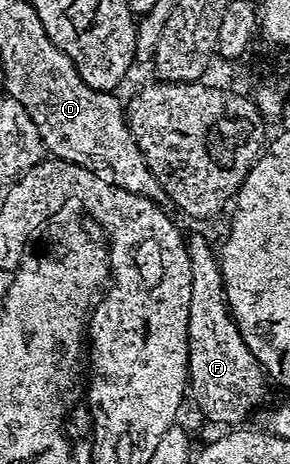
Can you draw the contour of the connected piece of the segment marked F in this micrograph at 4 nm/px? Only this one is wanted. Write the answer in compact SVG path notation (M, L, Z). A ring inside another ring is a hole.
M203 235L187 239L187 252L191 262L191 300L187 326L187 370L189 391L195 394L195 403L211 423L243 423L250 411L255 411L267 395L263 384L264 368L245 345L239 324L227 301L223 285L220 256L207 244Z

